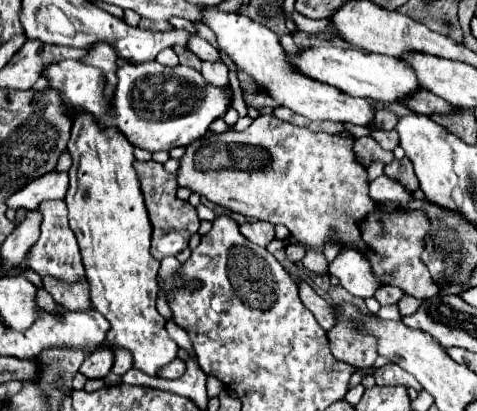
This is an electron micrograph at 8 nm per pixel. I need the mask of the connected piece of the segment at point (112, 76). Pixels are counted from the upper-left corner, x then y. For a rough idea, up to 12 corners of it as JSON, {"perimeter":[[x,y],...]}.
{"perimeter":[[96,43],[82,59],[106,73],[106,97],[116,85],[116,55],[106,43]]}

